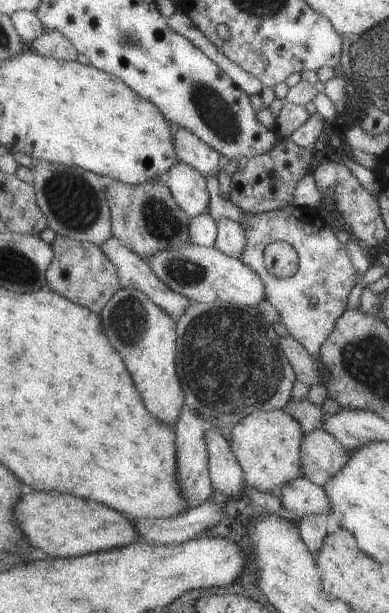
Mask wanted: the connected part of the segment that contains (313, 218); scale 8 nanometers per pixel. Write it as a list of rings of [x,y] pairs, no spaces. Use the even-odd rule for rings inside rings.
[[[298,207],[294,211],[284,209],[259,214],[246,212],[246,220],[242,223],[242,227],[246,231],[248,243],[246,243],[246,249],[244,249],[240,259],[245,261],[246,265],[250,265],[260,275],[262,281],[265,281],[266,299],[272,303],[282,316],[282,322],[289,331],[290,336],[301,342],[306,348],[306,353],[309,353],[310,357],[314,358],[314,361],[318,361],[318,369],[320,369],[319,383],[326,385],[326,381],[330,381],[330,369],[326,369],[324,363],[322,363],[321,345],[329,337],[330,331],[333,331],[335,327],[334,321],[337,321],[337,317],[344,313],[346,297],[348,297],[350,289],[356,285],[356,271],[354,271],[354,267],[352,267],[352,263],[350,263],[350,259],[346,255],[344,244],[336,240],[332,229],[328,224],[324,223],[319,213],[307,207]],[[275,241],[290,243],[298,251],[298,273],[288,279],[280,279],[280,277],[276,277],[276,275],[272,275],[268,271],[264,254],[266,253],[266,247],[272,245]]]

